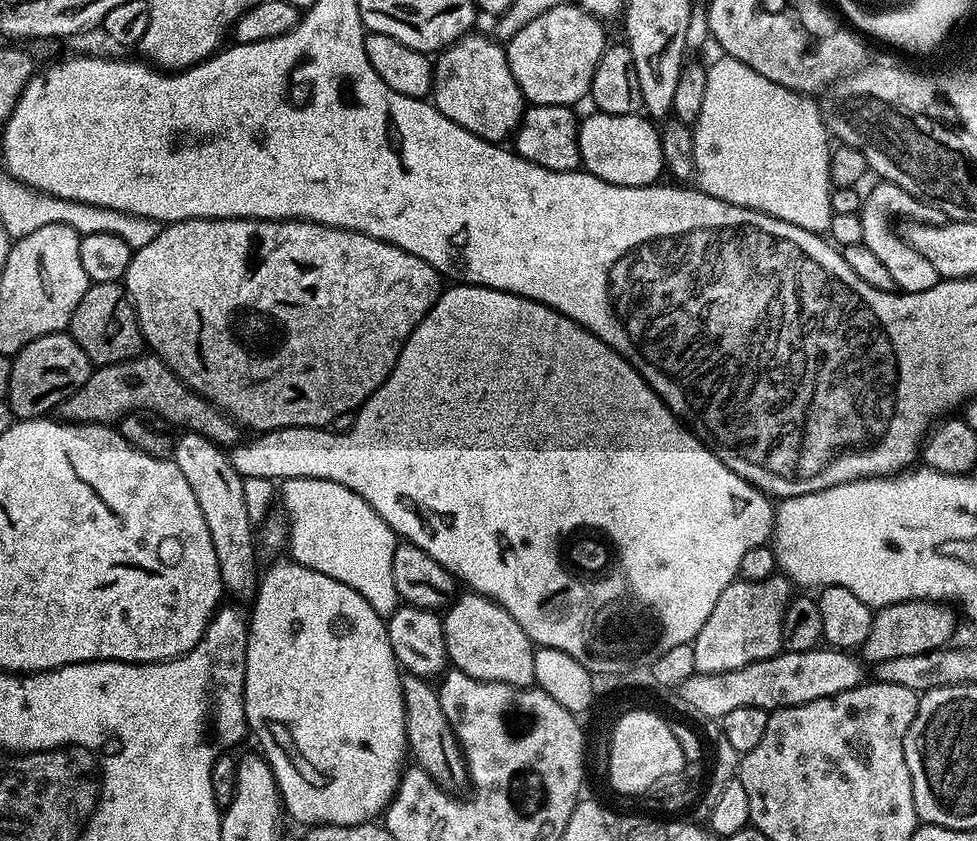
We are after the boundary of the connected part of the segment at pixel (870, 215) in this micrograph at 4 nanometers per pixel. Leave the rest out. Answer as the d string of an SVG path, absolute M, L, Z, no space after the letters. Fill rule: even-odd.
M876 182L876 185L869 190L868 196L866 192L866 199L863 201L858 215L862 224L863 243L881 260L882 266L886 266L886 274L890 274L893 285L900 292L930 290L930 286L934 286L942 279L938 270L934 270L934 266L930 266L930 262L926 262L926 258L922 258L922 254L918 254L918 250L909 246L908 241L902 239L894 231L894 224L892 228L891 222L888 221L888 216L904 216L900 218L907 218L917 224L943 224L946 217L942 214L942 210L934 210L934 206L914 198L914 194L906 194L906 190L902 190L902 186Z

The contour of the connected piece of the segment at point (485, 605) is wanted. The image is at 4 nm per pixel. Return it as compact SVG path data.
M471 590L465 593L465 596L457 595L442 612L451 667L482 682L502 682L515 688L529 687L534 681L534 645L531 638L495 600Z

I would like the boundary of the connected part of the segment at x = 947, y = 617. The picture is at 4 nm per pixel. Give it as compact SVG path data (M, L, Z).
M907 600L879 609L873 615L872 625L864 638L863 659L872 660L871 663L877 665L890 658L906 658L945 647L951 641L948 639L956 632L957 613L951 610L947 603L934 600Z

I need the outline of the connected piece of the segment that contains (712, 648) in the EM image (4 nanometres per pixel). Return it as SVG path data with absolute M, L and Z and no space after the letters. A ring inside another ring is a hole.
M774 574L765 580L741 580L732 581L726 590L714 602L714 608L710 610L710 616L706 618L706 624L698 630L691 646L694 650L694 666L696 671L706 674L722 674L728 670L738 670L742 666L750 666L750 662L758 662L762 658L770 658L781 651L782 648L782 618L788 609L790 599L790 584L783 575Z

